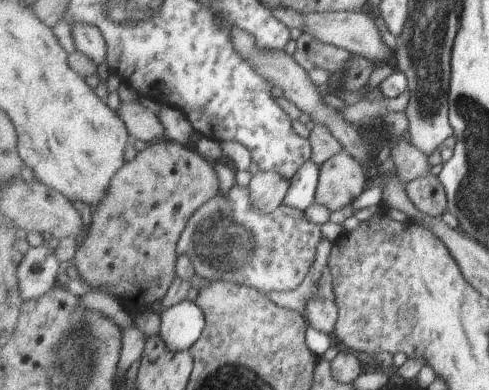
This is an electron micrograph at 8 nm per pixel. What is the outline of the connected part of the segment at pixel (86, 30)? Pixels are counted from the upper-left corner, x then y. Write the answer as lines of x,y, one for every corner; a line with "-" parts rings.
76,23
73,26
75,45
97,64
107,58
108,45
102,31
92,23

